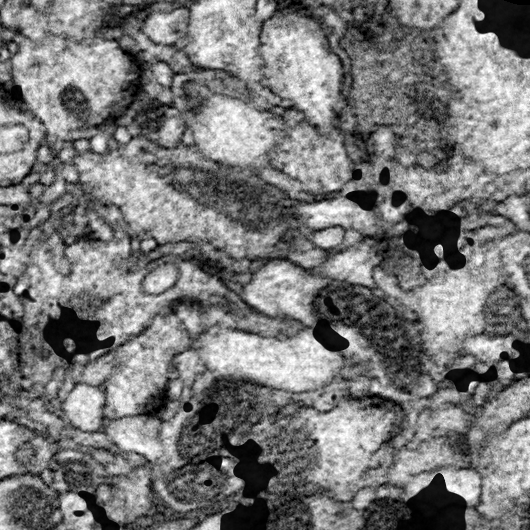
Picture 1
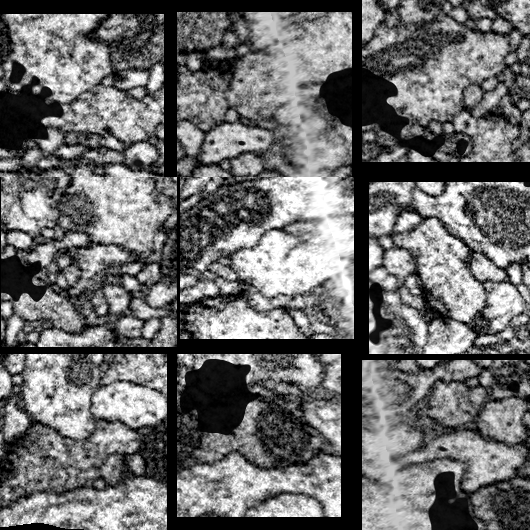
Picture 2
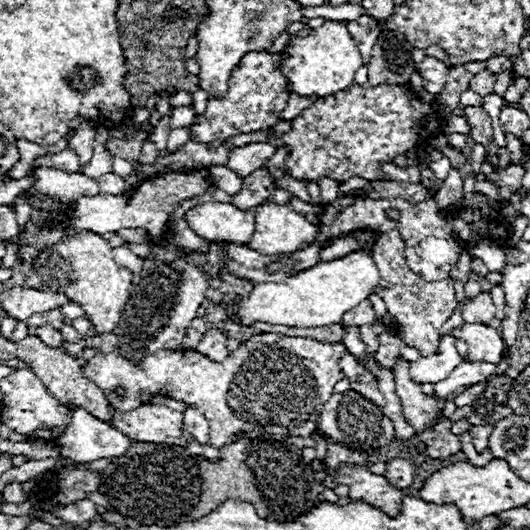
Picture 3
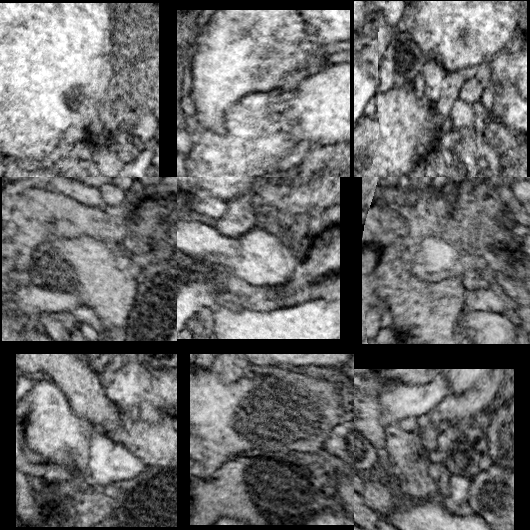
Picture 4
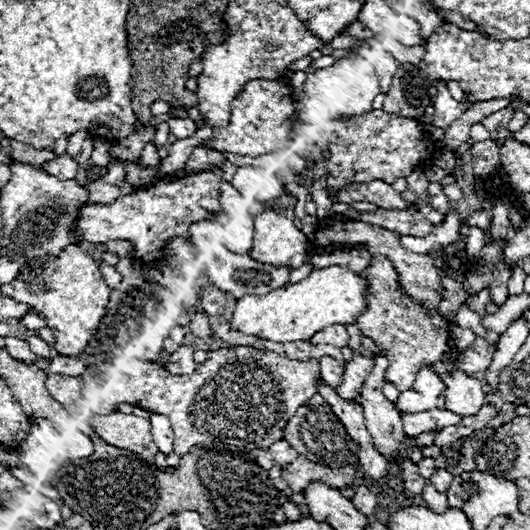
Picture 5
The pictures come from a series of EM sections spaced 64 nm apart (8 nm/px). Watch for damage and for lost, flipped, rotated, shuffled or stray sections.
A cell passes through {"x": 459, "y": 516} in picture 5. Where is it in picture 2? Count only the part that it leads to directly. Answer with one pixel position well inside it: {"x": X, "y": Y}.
{"x": 488, "y": 462}

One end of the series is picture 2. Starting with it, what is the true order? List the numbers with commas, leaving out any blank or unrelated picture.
2, 1, 4, 3, 5

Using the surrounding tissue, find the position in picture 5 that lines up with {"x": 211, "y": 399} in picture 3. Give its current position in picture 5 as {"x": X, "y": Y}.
{"x": 176, "y": 410}

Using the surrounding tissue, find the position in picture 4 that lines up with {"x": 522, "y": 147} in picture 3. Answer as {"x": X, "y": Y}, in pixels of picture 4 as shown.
{"x": 503, "y": 169}

